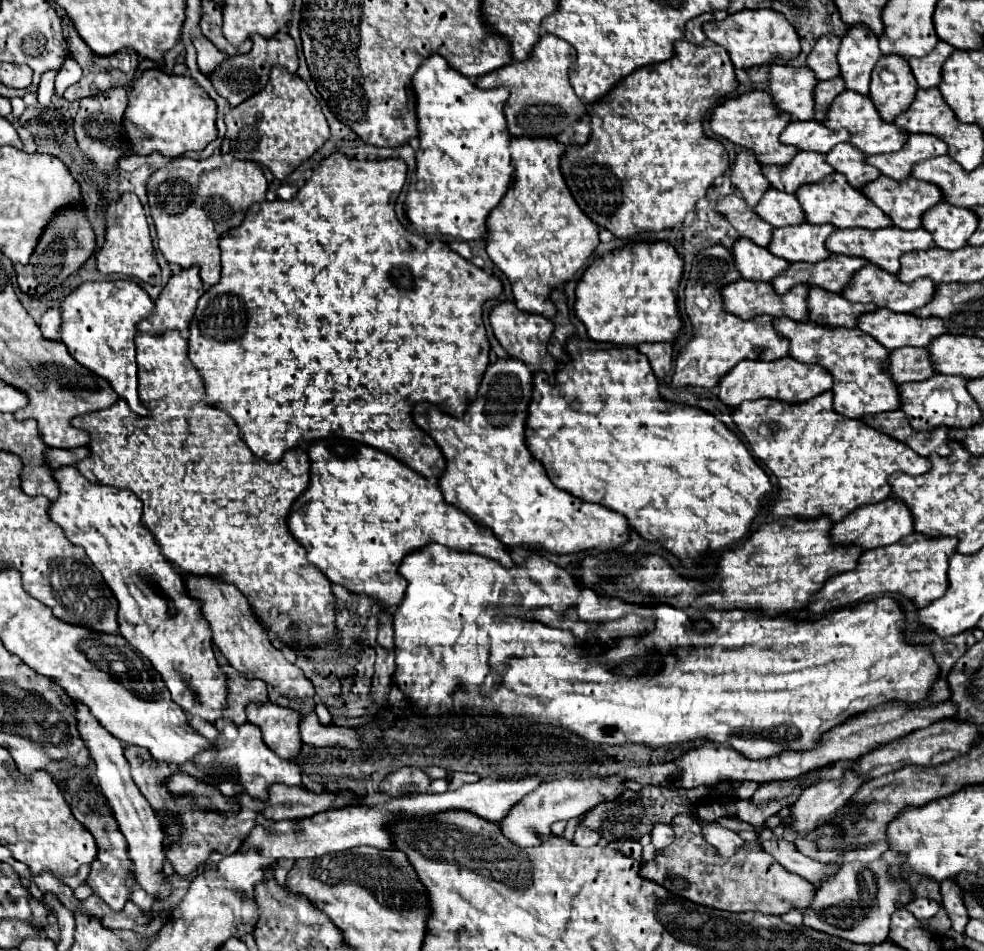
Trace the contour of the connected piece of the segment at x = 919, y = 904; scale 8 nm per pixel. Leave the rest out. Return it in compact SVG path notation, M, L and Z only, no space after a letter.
M914 899L908 905L898 905L898 909L910 911L916 919L930 919L938 913L940 905L934 899Z

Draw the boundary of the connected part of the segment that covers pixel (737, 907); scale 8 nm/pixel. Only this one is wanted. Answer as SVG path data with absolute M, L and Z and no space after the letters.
M678 815L670 827L676 833L674 843L658 851L652 861L642 865L642 877L656 881L670 893L698 905L732 913L758 911L766 915L782 915L790 909L806 913L810 907L816 887L808 879L786 871L770 853L764 851L762 843L744 843L734 857L722 857L706 843L702 825L694 815Z

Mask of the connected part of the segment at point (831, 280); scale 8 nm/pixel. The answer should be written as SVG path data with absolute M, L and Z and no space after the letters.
M832 253L828 259L818 261L814 265L806 265L806 263L790 265L790 269L778 275L772 281L772 285L778 293L786 293L788 289L800 283L818 285L834 293L840 293L850 283L850 279L856 275L856 271L862 269L866 263L868 261L860 257L846 257L846 255Z

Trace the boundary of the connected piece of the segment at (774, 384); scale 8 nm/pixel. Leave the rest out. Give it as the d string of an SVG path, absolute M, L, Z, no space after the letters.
M782 357L776 361L740 361L726 377L722 377L718 385L718 397L728 407L738 407L742 401L748 399L782 399L788 403L802 403L808 401L828 389L832 389L834 379L832 373L822 369L822 365L806 365L802 361L794 361L794 357Z

